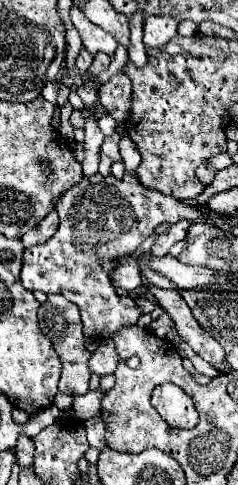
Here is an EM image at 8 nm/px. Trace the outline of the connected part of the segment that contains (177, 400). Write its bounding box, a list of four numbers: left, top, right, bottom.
[151,383,199,430]

